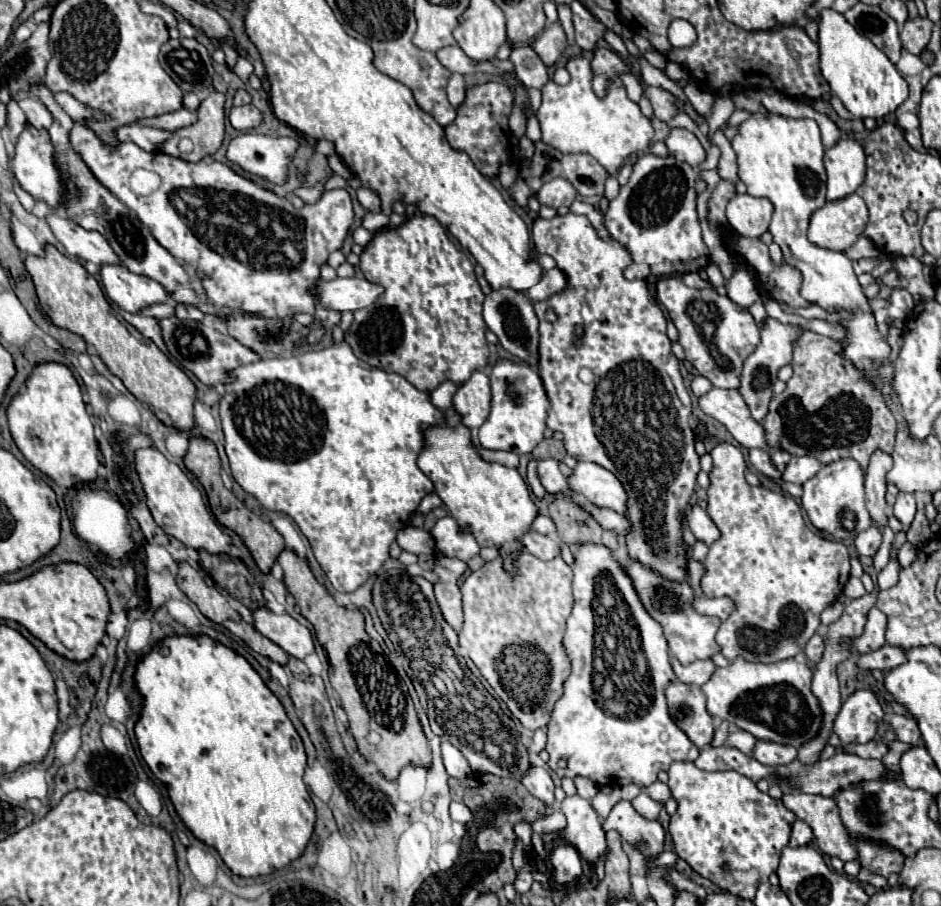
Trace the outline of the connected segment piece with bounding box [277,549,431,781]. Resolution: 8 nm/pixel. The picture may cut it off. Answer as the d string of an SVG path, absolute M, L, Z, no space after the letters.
M283 551L277 559L285 571L285 587L287 591L295 597L297 601L297 607L301 611L301 615L313 625L315 629L315 635L317 635L317 641L323 645L323 649L327 651L327 659L329 659L329 681L333 685L333 689L337 691L339 699L341 699L341 707L345 709L347 713L347 719L349 719L349 733L353 735L355 743L357 743L357 751L369 761L369 763L375 763L379 773L393 781L399 777L401 769L407 767L407 765L413 765L413 767L425 767L429 769L431 767L431 749L427 745L427 739L425 739L425 733L423 733L423 727L419 723L419 717L417 717L417 711L413 707L413 701L409 697L409 691L407 691L407 685L405 681L399 677L399 673L395 673L395 669L391 667L391 663L387 661L385 653L381 651L379 643L377 641L371 641L371 637L365 633L365 619L361 615L359 609L345 609L341 605L335 603L335 599L327 593L327 589L317 583L317 579L313 577L309 565L299 559L295 553L291 551Z

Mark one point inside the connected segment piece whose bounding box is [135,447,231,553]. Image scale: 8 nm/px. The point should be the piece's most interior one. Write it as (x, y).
(177, 507)

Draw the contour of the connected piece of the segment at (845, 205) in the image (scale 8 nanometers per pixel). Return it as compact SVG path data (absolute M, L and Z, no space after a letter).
M851 193L839 201L827 201L811 215L809 241L831 251L845 251L855 243L867 225L867 205Z

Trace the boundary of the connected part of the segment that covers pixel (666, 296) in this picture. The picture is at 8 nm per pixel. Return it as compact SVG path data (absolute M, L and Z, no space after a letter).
M665 277L657 283L657 303L677 327L685 359L715 387L739 389L741 365L759 345L759 329L751 313L735 305L729 297L717 295L713 287L691 289L679 277Z

